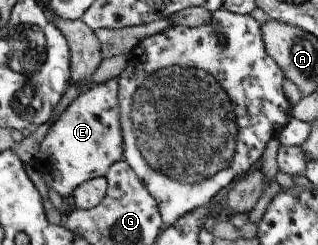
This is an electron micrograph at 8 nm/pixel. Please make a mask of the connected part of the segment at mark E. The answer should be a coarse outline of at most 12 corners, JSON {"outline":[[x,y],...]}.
{"outline":[[117,78],[89,84],[33,164],[62,199],[124,160]]}

